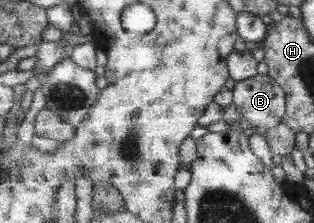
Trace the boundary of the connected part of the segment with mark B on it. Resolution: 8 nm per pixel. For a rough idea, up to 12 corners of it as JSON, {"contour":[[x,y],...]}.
{"contour":[[268,74],[237,81],[245,124],[283,123],[287,96]]}

